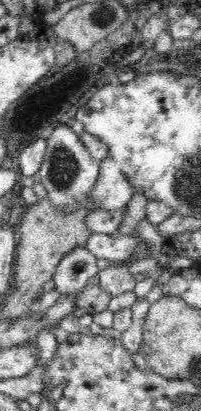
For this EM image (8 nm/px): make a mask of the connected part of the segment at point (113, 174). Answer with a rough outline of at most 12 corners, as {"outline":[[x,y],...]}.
{"outline":[[111,157],[91,190],[97,209],[125,209],[135,189]]}

